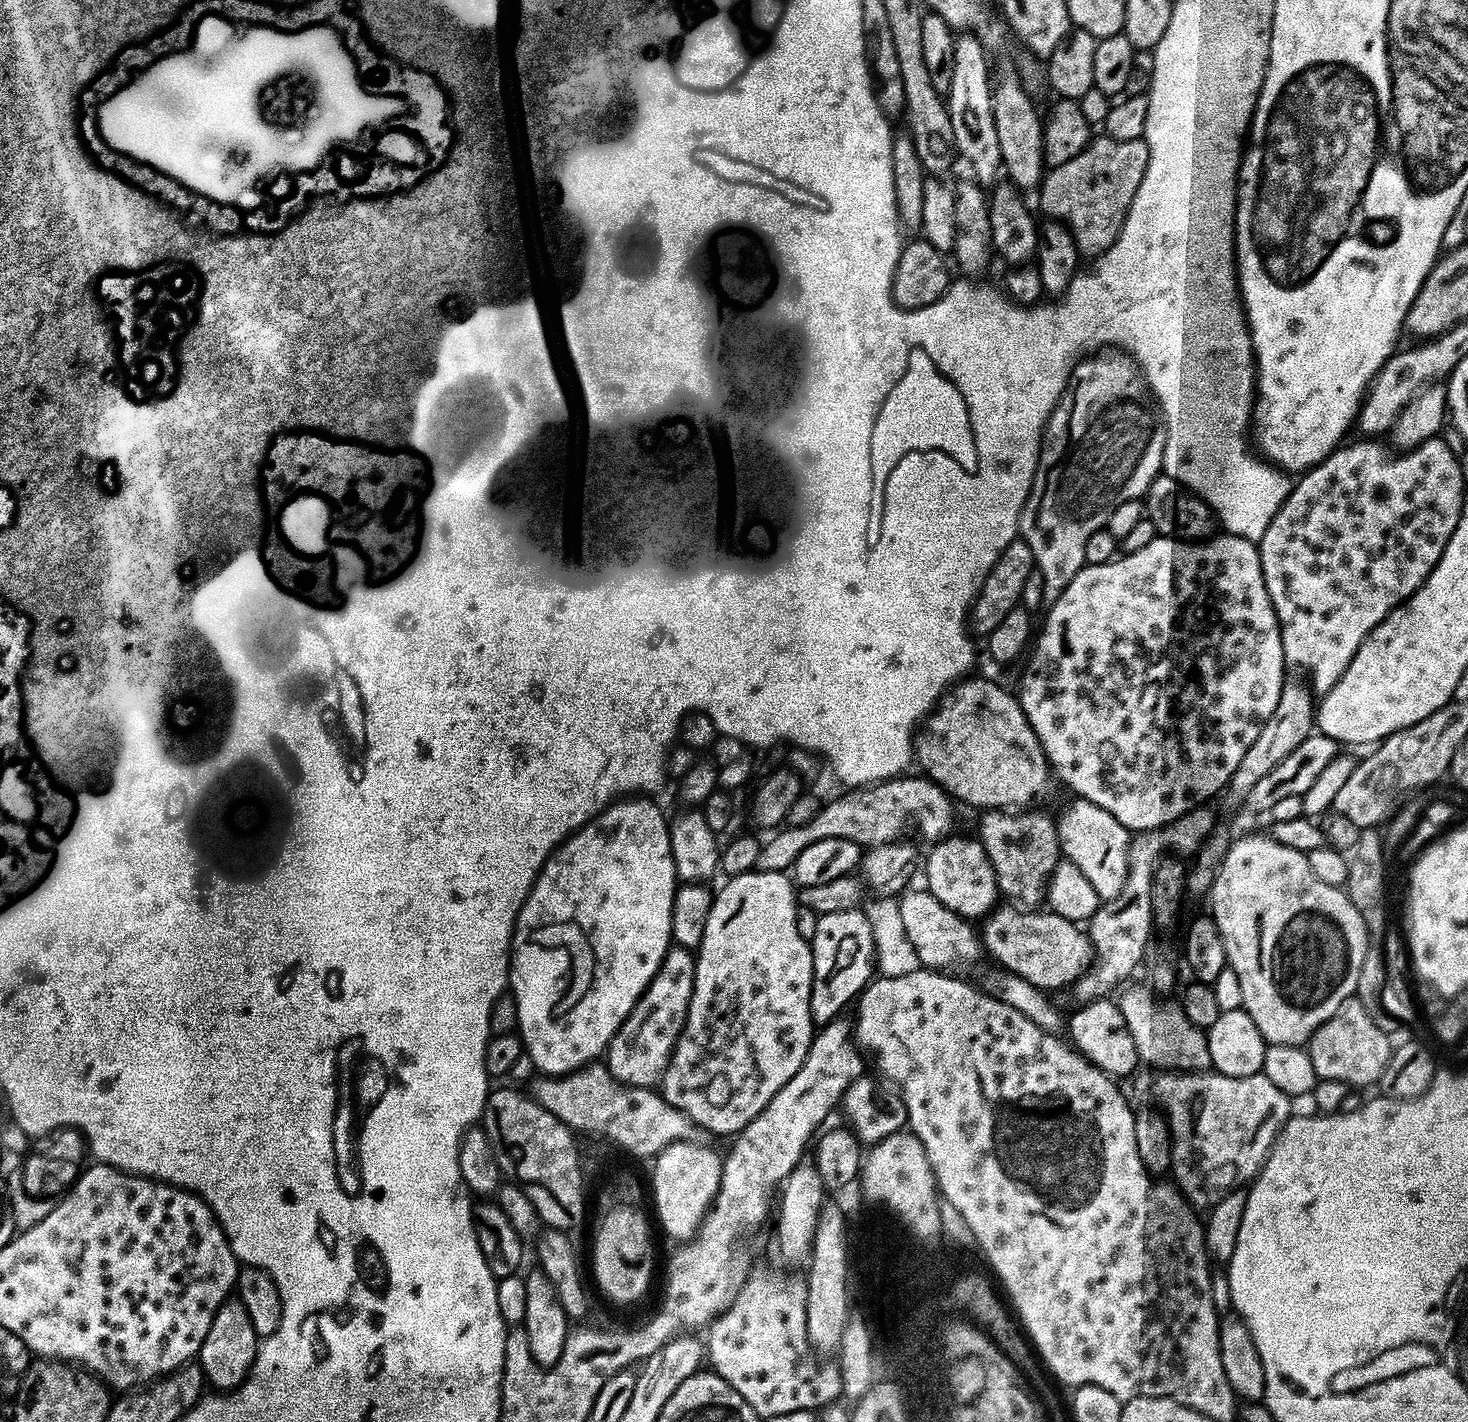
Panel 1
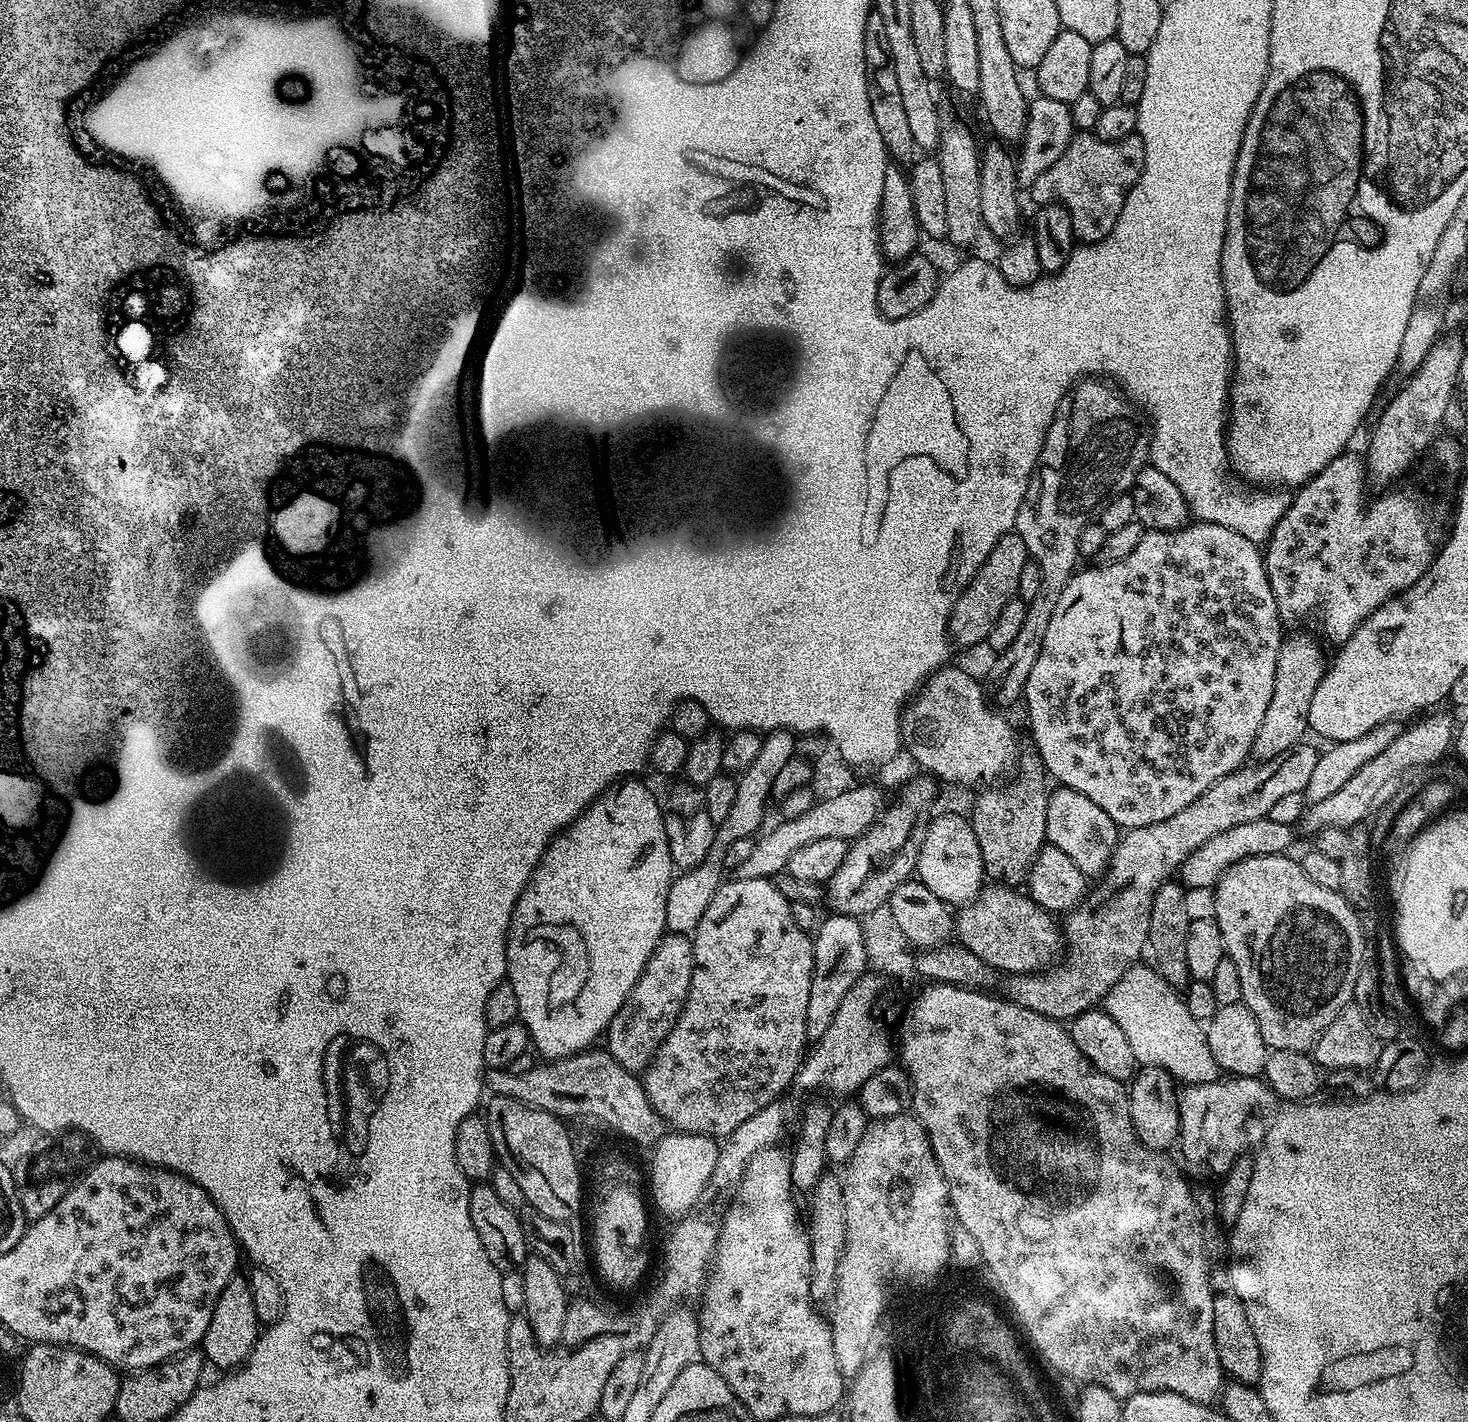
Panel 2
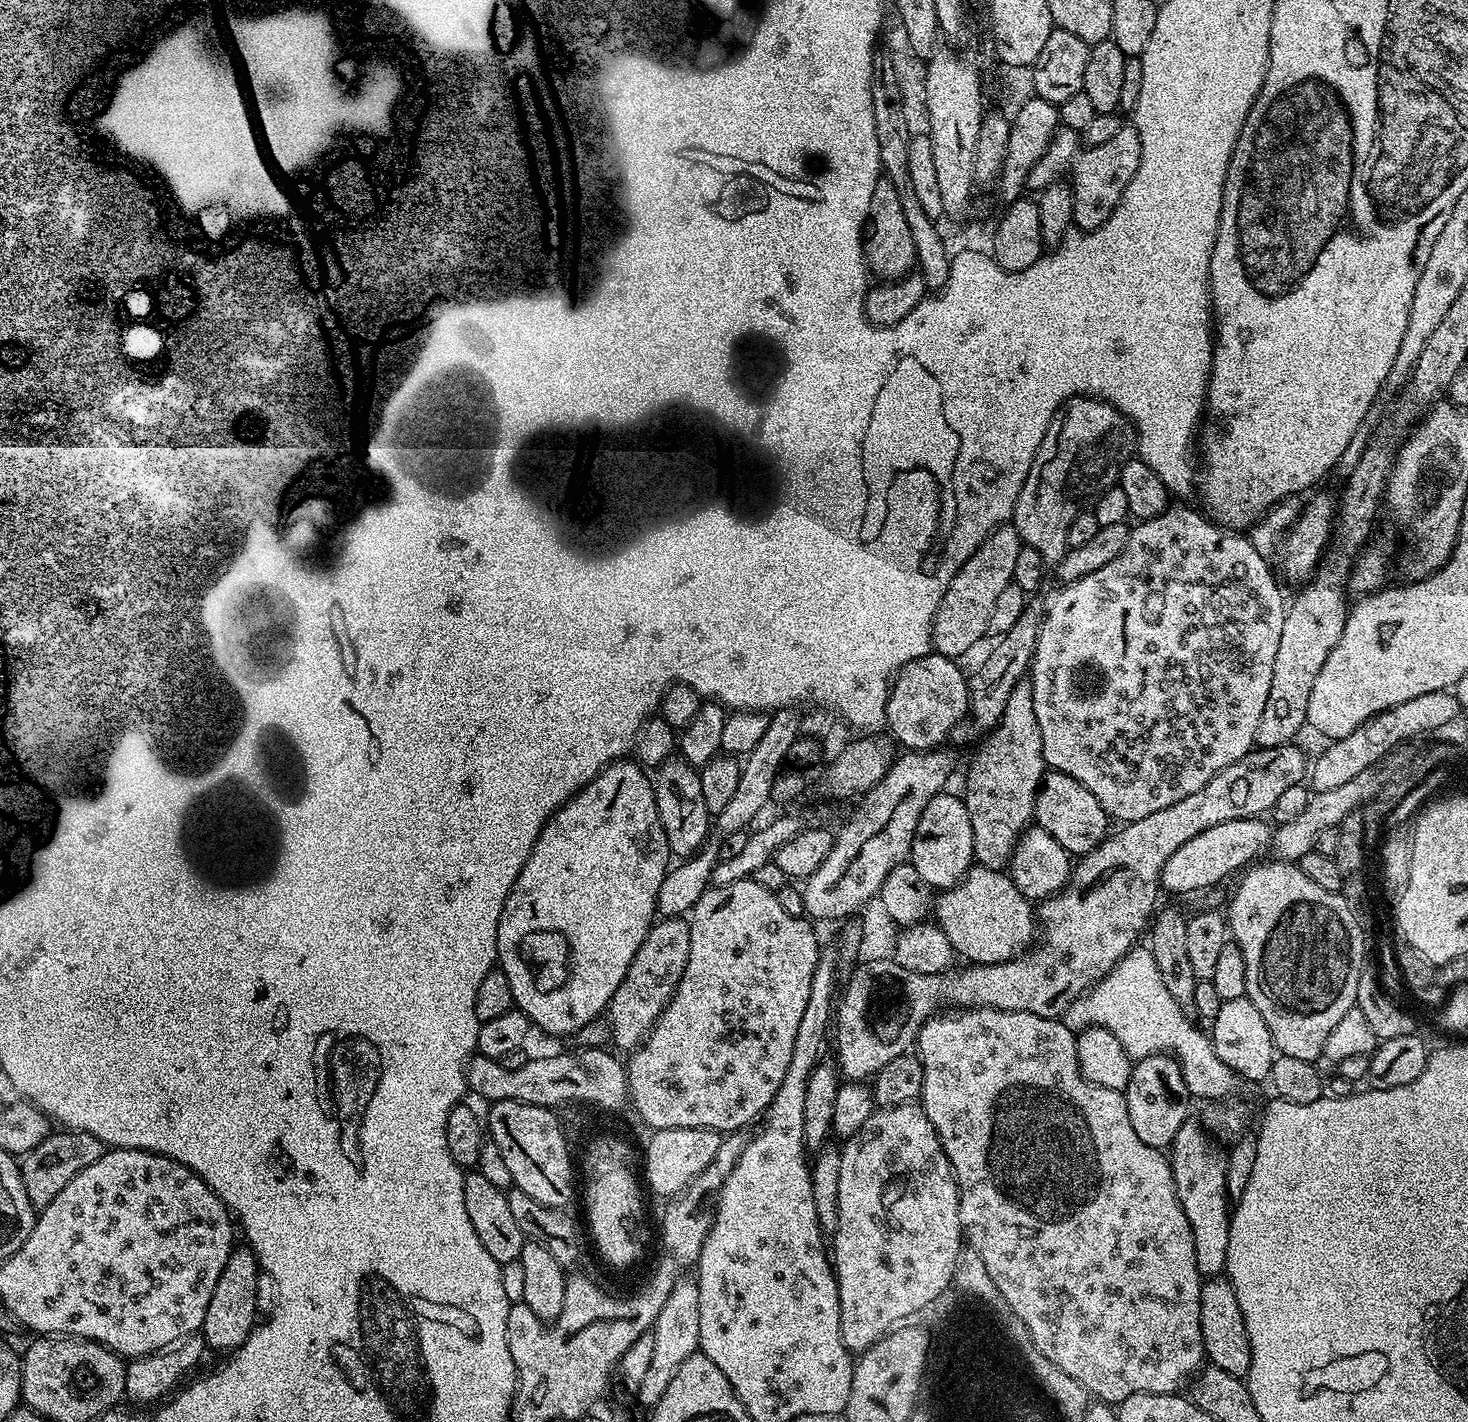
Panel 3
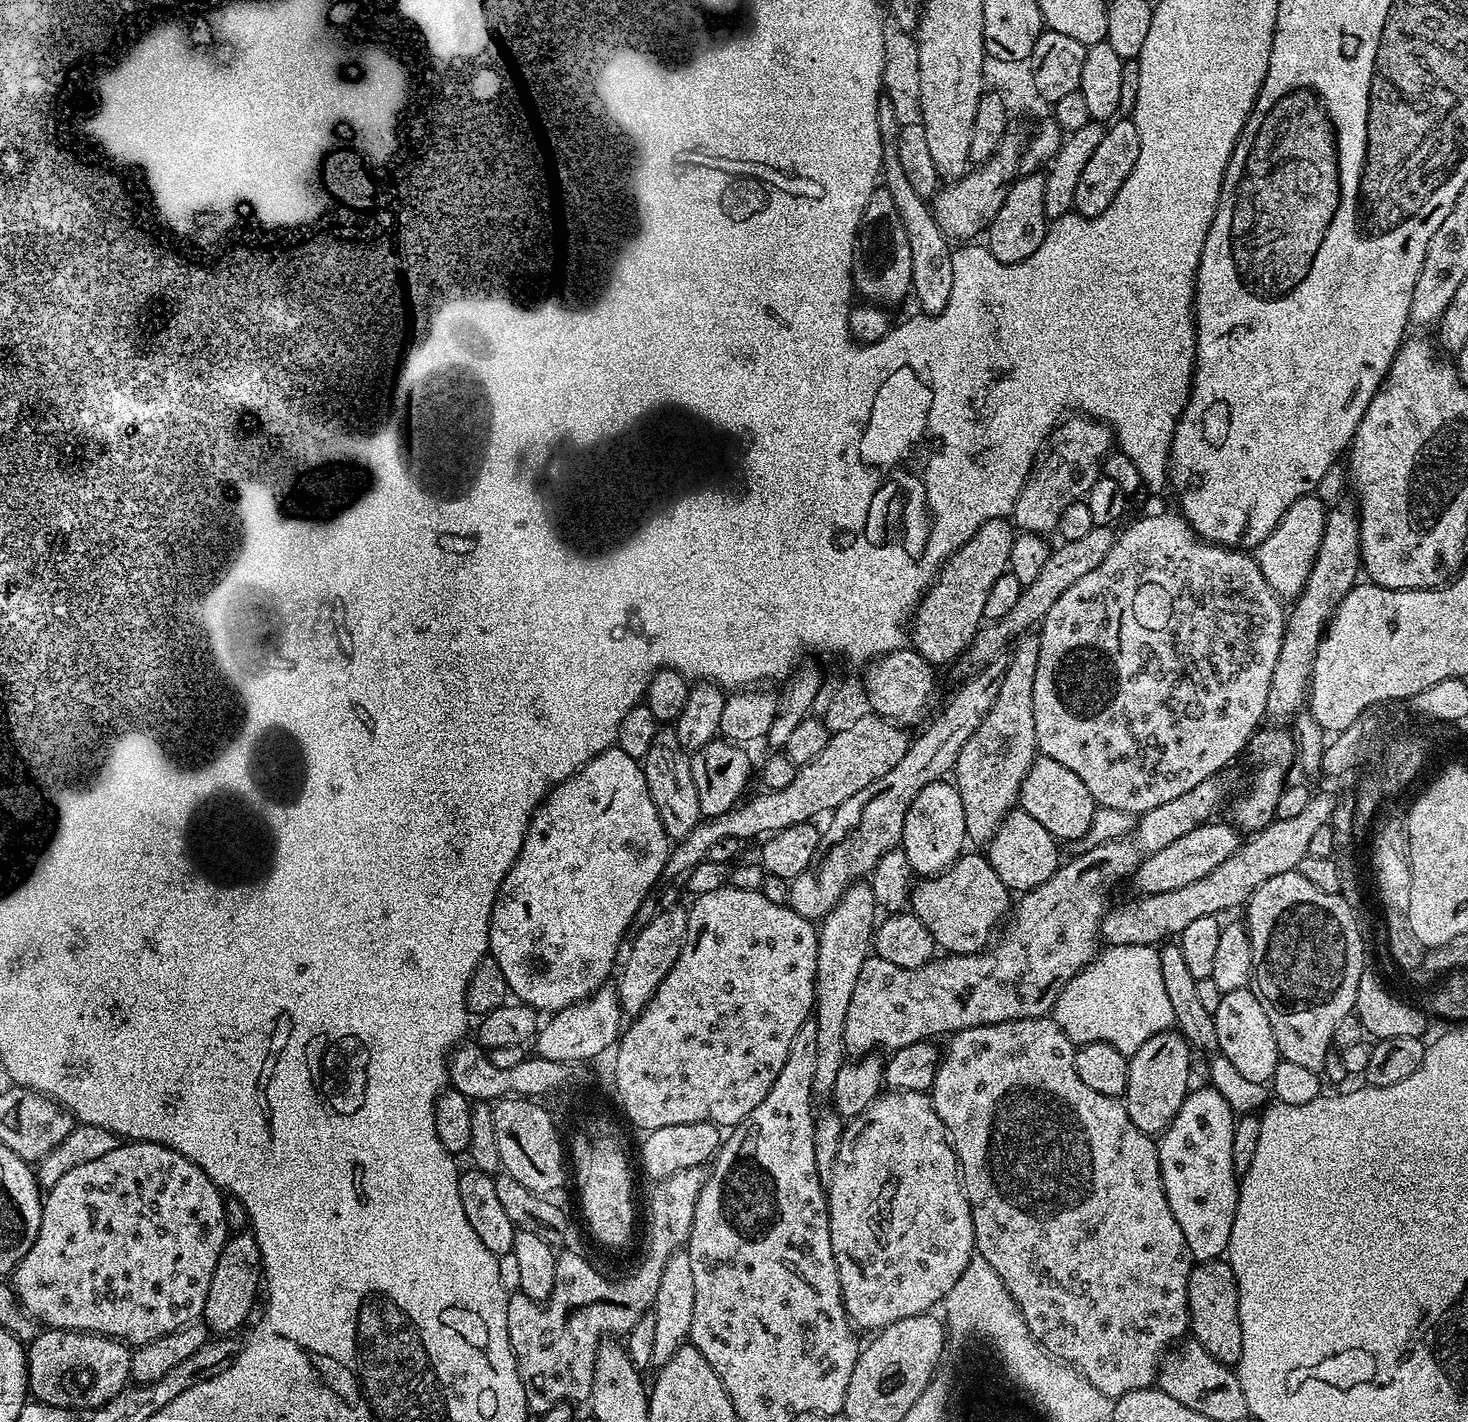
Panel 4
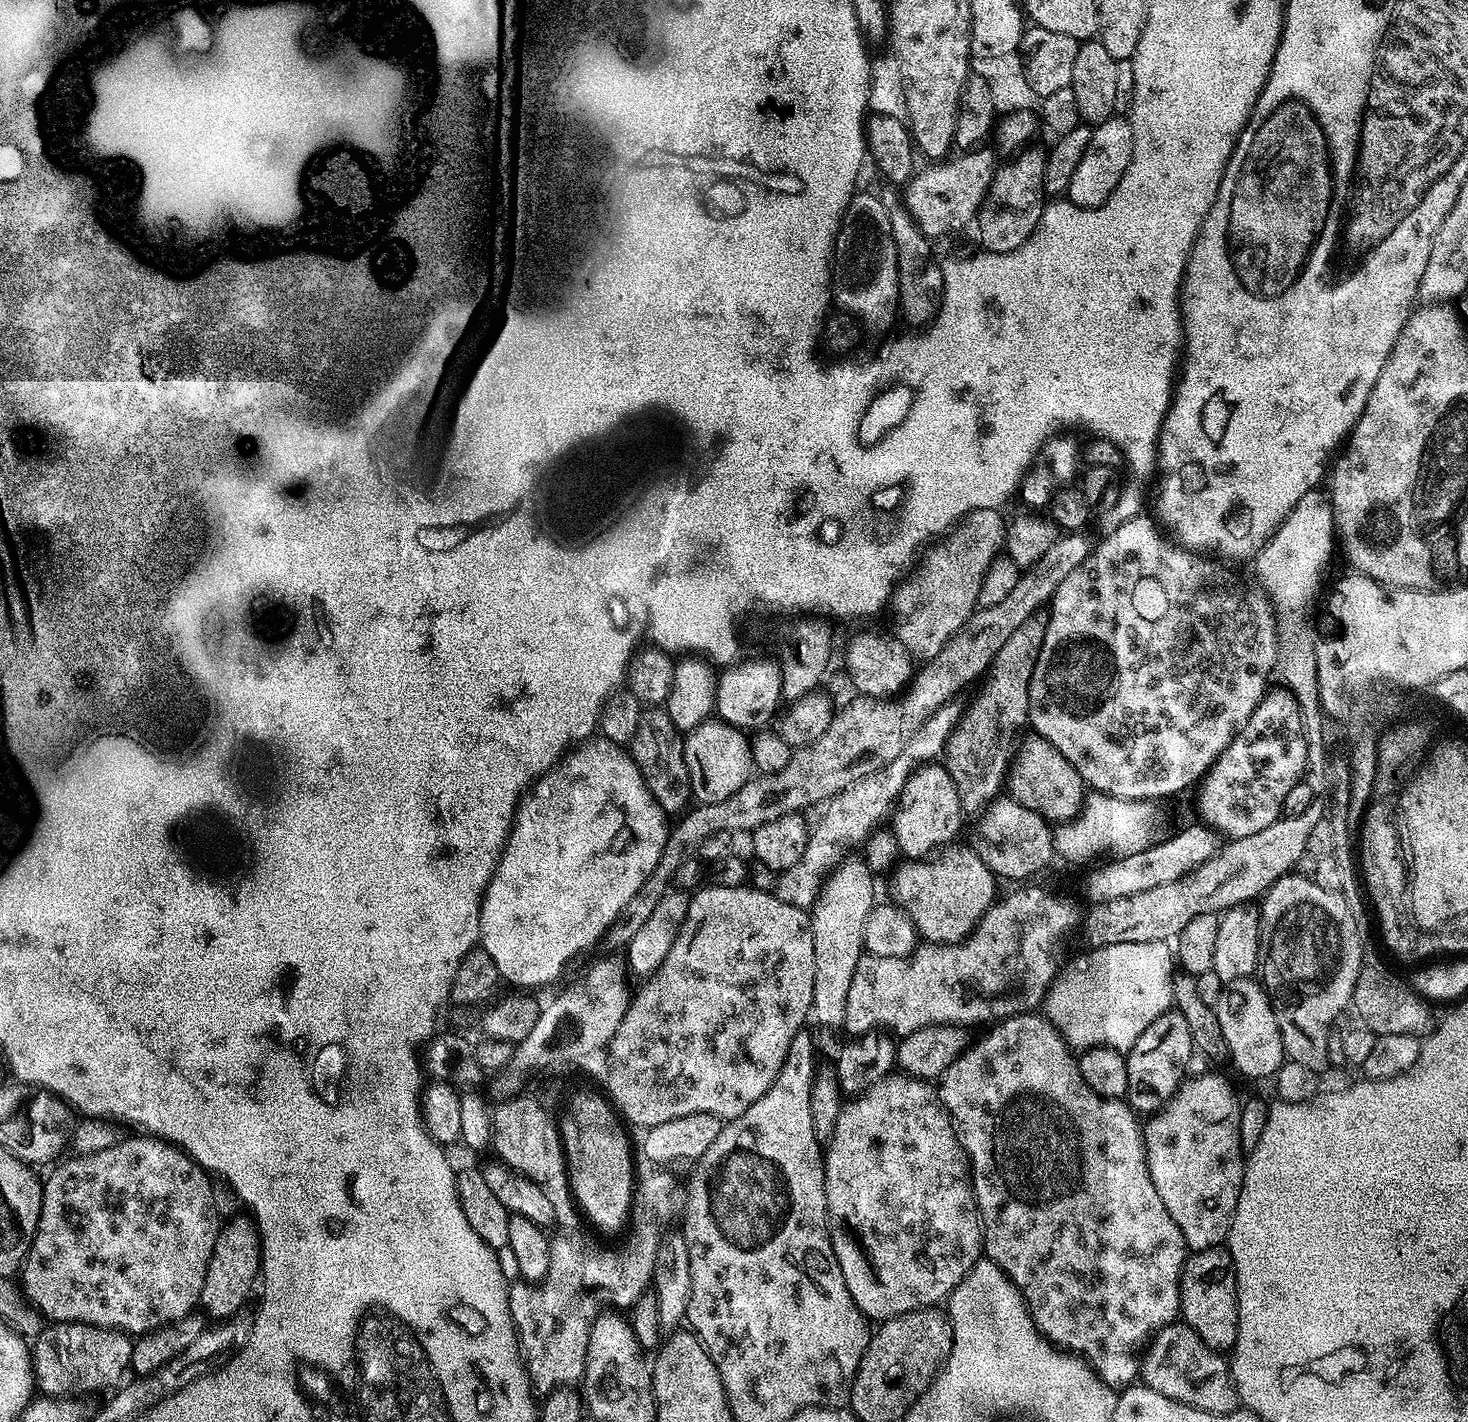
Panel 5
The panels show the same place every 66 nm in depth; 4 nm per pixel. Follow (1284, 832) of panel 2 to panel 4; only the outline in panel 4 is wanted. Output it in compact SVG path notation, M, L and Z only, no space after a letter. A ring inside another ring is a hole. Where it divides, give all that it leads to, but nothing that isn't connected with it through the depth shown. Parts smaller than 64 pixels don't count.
M1216 823L1199 824L1194 830L1190 830L1190 834L1182 834L1182 838L1170 842L1170 846L1162 846L1162 850L1144 857L1134 873L1134 881L1141 888L1139 891L1144 894L1166 894L1166 890L1190 886L1190 882L1198 882L1198 878L1210 874L1214 866L1222 866L1226 858L1240 849L1242 836L1231 823Z

